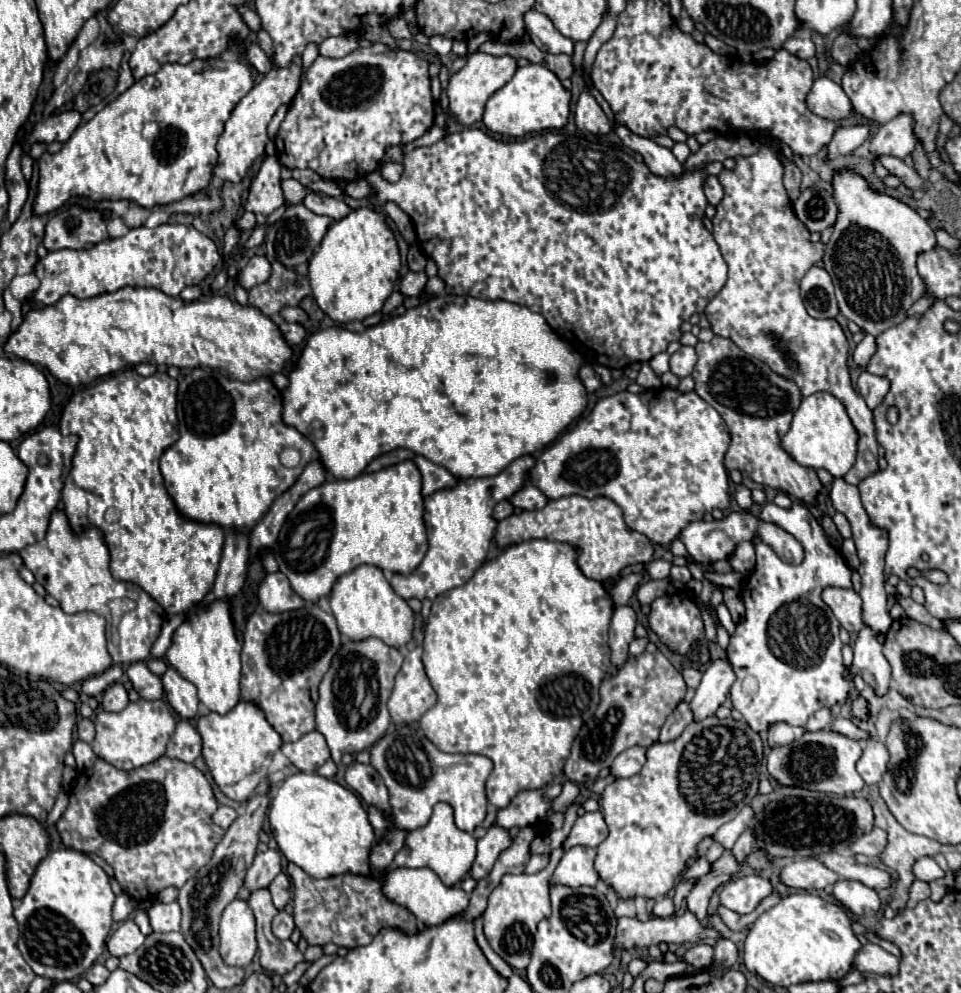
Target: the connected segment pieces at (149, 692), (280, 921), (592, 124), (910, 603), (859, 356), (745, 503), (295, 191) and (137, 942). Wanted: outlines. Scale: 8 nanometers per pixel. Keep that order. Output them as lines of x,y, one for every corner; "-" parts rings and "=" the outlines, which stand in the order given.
143,661
129,665
129,669
127,669
125,673
129,675
135,691
137,691
143,699
153,701
153,699
161,699
161,697
163,697
161,679
159,679
155,673
151,673
=
279,911
273,919
273,935
277,939
289,939
291,933
295,929
295,923
293,923
293,917
285,911
=
583,91
577,107
575,107
575,123
581,131
589,131
589,133
599,133
599,135
607,135
611,131
609,119
605,117
603,109
597,105
597,101
=
897,597
897,603
905,609
907,617
911,617
911,619
915,619
919,623
925,623
925,625
929,625
933,629
943,629
943,623
939,619
935,619
933,615
929,615
929,611
923,605
915,603
911,597
=
864,333
863,340
857,344
857,349
855,349
855,353
853,353
853,359
855,359
855,363
857,365
867,365
867,361
875,355
875,351
877,351
877,341
875,341
875,337
873,335
869,335
869,333
=
737,485
735,487
735,501
739,503
741,509
751,509
753,501
751,501
751,491
745,485
=
281,179
281,189
285,193
285,199
289,199
289,203
301,203
301,193
307,193
309,189
303,187
299,181
295,179
=
127,919
123,921
115,931
113,935
109,937
109,953
115,955
115,957
121,957
121,955
129,955
133,953
137,947
141,947
145,941
143,933
139,931
139,927
133,923
133,919

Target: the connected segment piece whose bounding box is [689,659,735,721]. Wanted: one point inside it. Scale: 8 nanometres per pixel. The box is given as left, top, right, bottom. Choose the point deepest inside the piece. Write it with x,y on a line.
717,680

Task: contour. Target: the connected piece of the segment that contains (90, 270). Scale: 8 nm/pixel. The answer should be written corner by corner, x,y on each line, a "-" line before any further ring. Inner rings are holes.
171,223
155,229
137,227
129,229
129,233
119,239
107,239
91,249
63,249
47,253
47,257
39,259
35,265
35,275
39,277
41,287
33,293
33,299
43,305
53,305
65,293
79,299
89,299
101,293
117,291
125,285
153,287
165,295
177,297
185,287
199,285
213,271
219,259
221,255
217,245
209,237
201,235
195,227

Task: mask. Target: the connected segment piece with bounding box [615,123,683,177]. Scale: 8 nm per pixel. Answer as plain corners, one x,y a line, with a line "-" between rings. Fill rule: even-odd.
619,123
615,127
615,133
629,149
633,149
635,153
639,153
643,157
645,165
649,167
649,171
653,175
659,175
659,177
681,177
683,175
683,165
675,159
675,155
669,149
653,143
651,139
631,133
629,129
625,129

